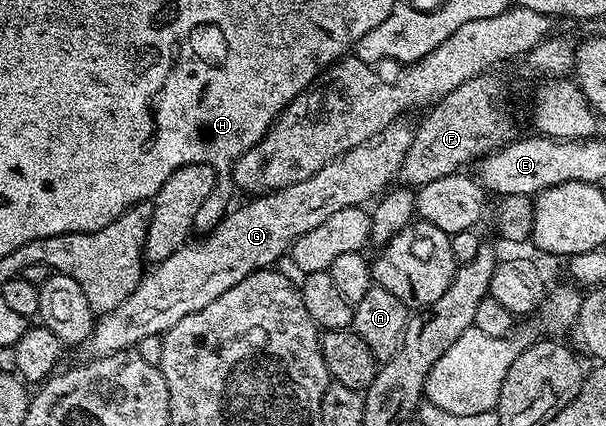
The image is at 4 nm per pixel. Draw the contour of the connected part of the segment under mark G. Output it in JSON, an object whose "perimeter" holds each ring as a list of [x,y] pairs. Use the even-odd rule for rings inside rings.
{"perimeter":[[[408,122],[390,125],[386,130],[382,130],[382,134],[370,138],[370,142],[362,142],[362,146],[354,146],[354,150],[342,154],[337,160],[330,161],[326,166],[322,166],[322,170],[318,170],[302,182],[257,195],[249,199],[252,201],[242,205],[241,208],[233,207],[227,215],[223,216],[220,224],[200,238],[197,244],[189,242],[174,254],[170,254],[170,258],[155,265],[141,280],[134,294],[130,294],[130,298],[122,302],[122,306],[118,306],[95,321],[92,338],[86,344],[86,348],[92,351],[89,353],[93,357],[109,356],[127,348],[136,348],[142,342],[142,338],[163,337],[164,333],[170,331],[176,323],[182,322],[186,314],[194,314],[202,310],[202,306],[208,306],[210,302],[214,302],[215,298],[220,297],[231,286],[237,285],[242,278],[248,277],[252,272],[271,269],[275,265],[272,263],[283,252],[285,255],[299,236],[314,230],[314,226],[322,226],[322,222],[326,222],[330,214],[338,214],[338,210],[367,205],[367,200],[375,201],[399,177],[402,162],[410,150],[414,128],[412,124],[404,123]]]}

